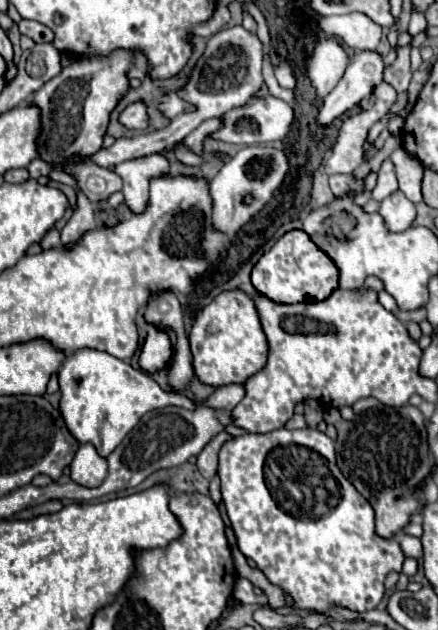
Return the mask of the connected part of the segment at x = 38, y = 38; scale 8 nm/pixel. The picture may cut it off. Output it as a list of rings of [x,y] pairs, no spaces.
[[[22,19],[22,21],[18,23],[18,29],[20,29],[22,35],[30,37],[34,43],[46,43],[46,41],[52,41],[52,39],[54,39],[54,33],[52,33],[46,25],[36,23],[36,21],[26,21],[26,19]]]

